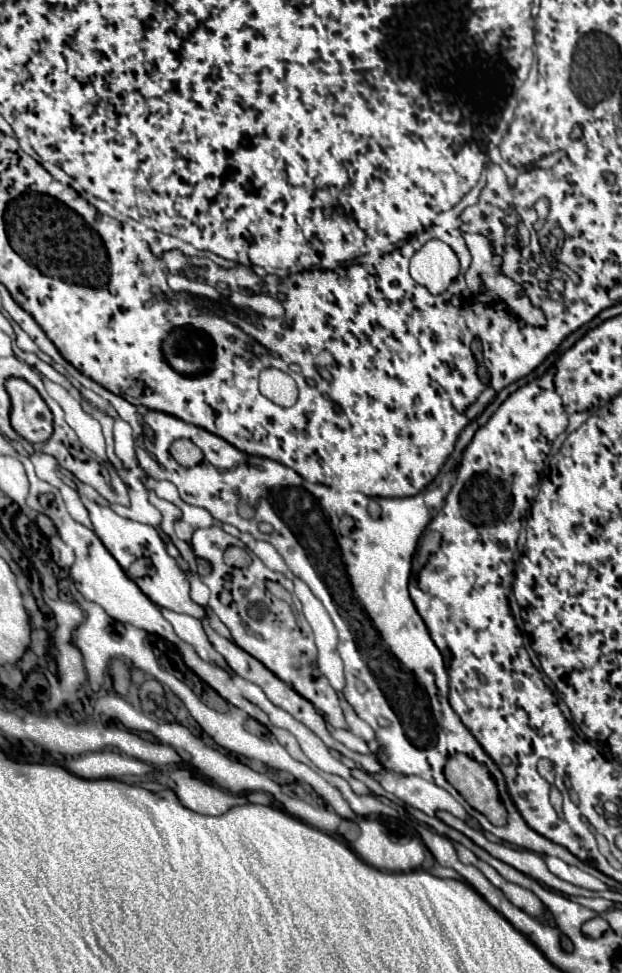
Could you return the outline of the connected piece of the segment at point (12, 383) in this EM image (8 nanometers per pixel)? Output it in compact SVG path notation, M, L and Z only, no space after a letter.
M9 378L7 394L11 398L11 426L31 444L43 444L53 434L53 414L41 402L41 396L23 378Z

